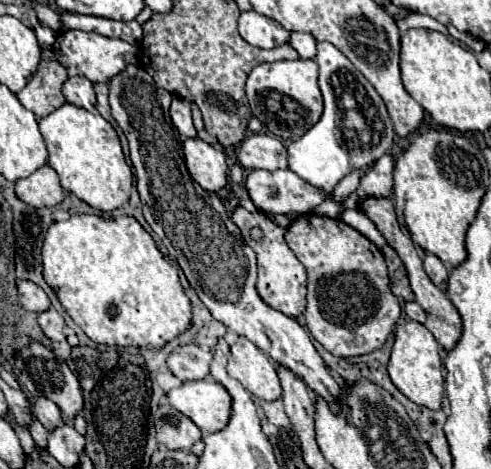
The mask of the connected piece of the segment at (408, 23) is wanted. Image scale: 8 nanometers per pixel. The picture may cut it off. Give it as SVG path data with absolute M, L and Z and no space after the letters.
M411 13L411 15L407 15L405 19L397 20L396 24L400 32L406 32L411 28L423 28L431 29L431 31L439 31L439 33L447 35L447 37L449 37L453 43L457 43L457 45L461 45L461 47L465 47L465 49L473 51L473 49L471 49L469 45L465 45L463 41L459 41L459 39L451 37L451 35L449 35L449 31L447 31L447 27L445 27L443 23L439 23L439 21L435 21L433 17L427 17L427 15L419 15L419 13Z

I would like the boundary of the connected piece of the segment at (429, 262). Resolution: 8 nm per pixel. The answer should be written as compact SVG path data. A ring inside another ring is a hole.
M427 253L427 257L423 259L423 267L429 275L429 279L435 283L435 285L443 285L447 281L447 271L445 271L445 265L431 253Z

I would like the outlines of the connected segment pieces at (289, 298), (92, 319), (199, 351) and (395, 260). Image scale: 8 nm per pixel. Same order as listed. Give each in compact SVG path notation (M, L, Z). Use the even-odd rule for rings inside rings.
M237 207L231 215L233 223L241 229L241 235L245 239L245 243L257 253L257 271L259 271L259 279L257 279L257 293L259 297L271 305L273 309L285 313L291 319L297 319L299 315L305 313L305 305L307 305L307 273L305 267L301 265L301 261L295 257L295 253L289 249L287 241L285 241L285 227L279 227L267 213L263 213L261 209L257 211L247 211L243 207ZM259 227L263 231L263 239L261 241L253 241L251 239L251 229Z
M75 213L49 227L43 243L43 277L57 293L67 315L89 339L103 345L163 349L191 327L189 299L179 283L177 263L163 255L153 237L133 217L101 217Z
M183 345L177 347L169 359L167 365L175 377L181 381L197 381L205 379L209 375L209 363L211 363L211 351L207 347L197 345Z
M385 245L381 251L383 251L385 263L389 267L389 279L391 279L391 291L393 291L393 295L397 295L397 297L401 297L405 301L413 301L415 295L411 291L409 277L407 277L407 269L405 269L403 261L395 253L395 249L389 247L389 245Z

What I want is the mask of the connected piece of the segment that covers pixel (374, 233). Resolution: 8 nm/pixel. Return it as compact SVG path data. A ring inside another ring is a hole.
M345 211L345 215L341 215L341 221L349 223L353 229L361 231L361 235L365 235L379 249L385 245L385 239L383 239L381 231L377 229L377 225L363 211Z

